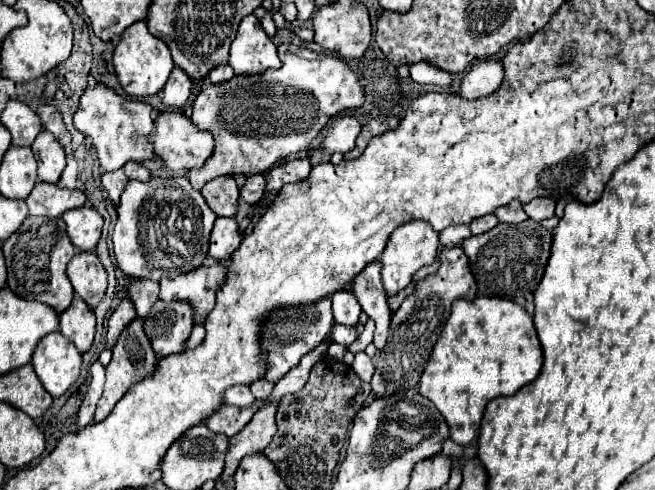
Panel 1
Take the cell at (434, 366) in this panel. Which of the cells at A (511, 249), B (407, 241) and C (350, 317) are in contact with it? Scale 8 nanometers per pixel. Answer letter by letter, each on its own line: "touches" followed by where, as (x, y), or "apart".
A: touches (494, 296)
B: apart
C: apart

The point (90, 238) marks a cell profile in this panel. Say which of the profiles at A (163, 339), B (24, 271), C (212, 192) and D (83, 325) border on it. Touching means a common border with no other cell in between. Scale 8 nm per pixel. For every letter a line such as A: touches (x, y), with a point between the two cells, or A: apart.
A: apart
B: touches (68, 234)
C: apart
D: apart

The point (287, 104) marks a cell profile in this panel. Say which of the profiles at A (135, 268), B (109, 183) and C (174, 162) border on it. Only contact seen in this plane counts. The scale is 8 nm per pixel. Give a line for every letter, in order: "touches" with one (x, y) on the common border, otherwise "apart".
A: touches (192, 185)
B: apart
C: touches (213, 143)

